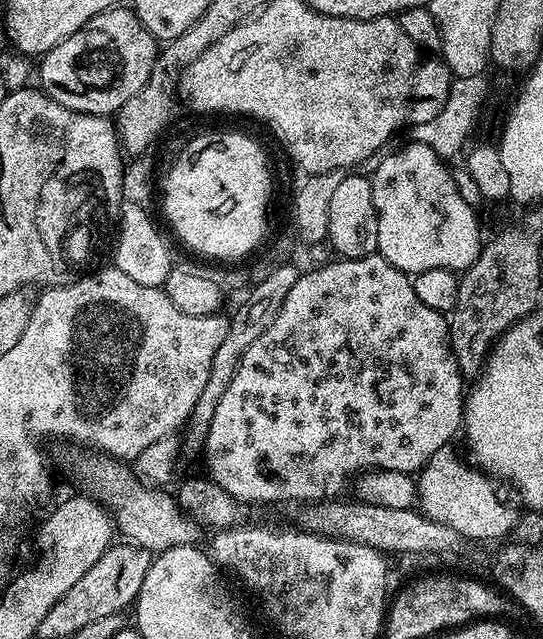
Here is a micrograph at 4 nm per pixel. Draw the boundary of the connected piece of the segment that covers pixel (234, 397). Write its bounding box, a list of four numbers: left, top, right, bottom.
[203,253,467,505]

